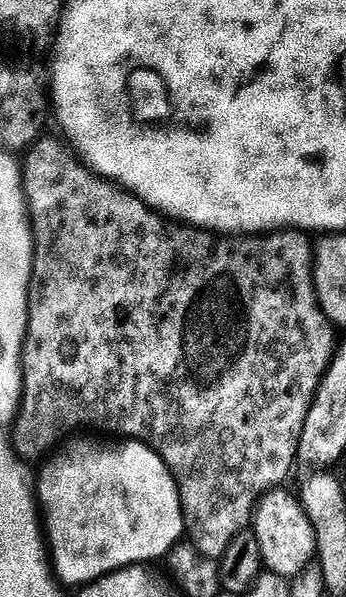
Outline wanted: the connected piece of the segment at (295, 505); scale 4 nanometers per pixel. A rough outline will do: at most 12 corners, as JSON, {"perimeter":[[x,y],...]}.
{"perimeter":[[269,491],[252,534],[266,571],[293,580],[319,554],[297,498]]}

